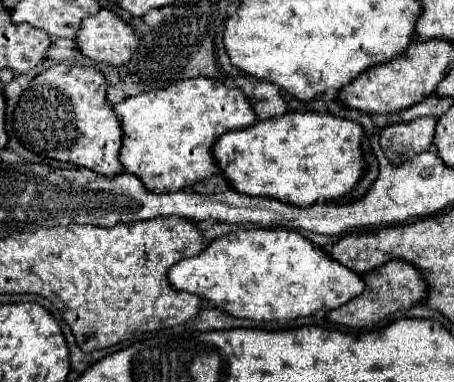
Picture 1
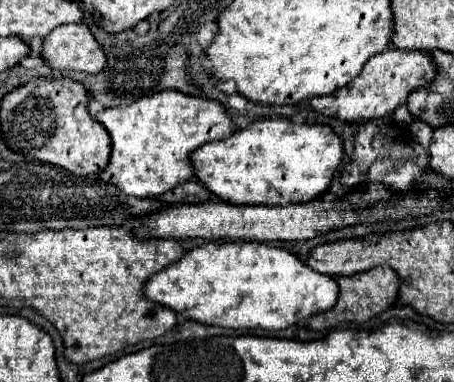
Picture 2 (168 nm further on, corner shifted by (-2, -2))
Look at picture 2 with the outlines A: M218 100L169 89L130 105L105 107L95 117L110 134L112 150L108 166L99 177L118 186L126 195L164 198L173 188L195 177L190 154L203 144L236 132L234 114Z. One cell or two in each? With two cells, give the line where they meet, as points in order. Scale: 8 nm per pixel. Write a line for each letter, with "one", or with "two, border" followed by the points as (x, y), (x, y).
A: one

